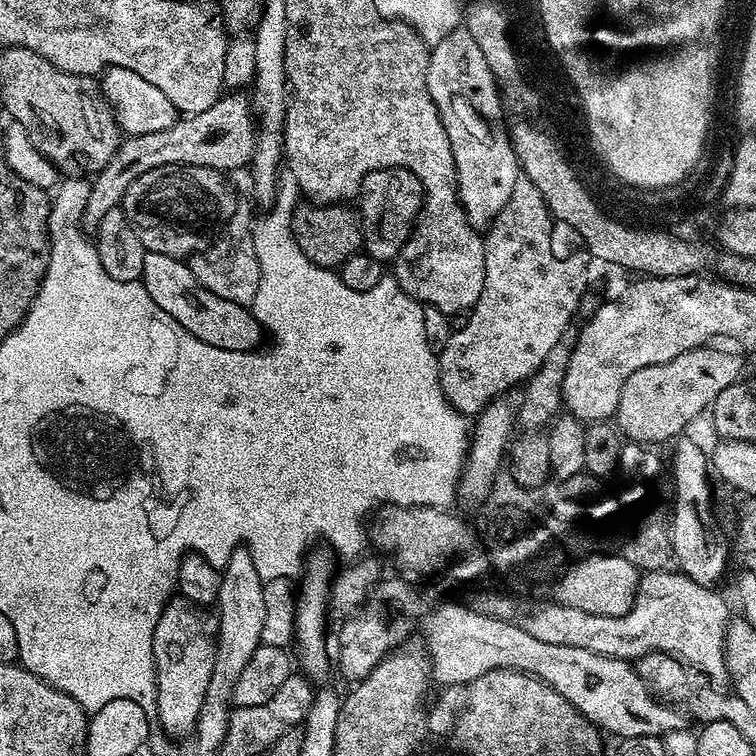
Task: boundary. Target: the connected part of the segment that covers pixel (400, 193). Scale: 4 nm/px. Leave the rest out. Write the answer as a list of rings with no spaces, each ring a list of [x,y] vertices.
[[[383,168],[366,174],[358,193],[358,219],[362,248],[370,258],[381,262],[395,261],[424,208],[424,187],[419,178],[405,168]]]

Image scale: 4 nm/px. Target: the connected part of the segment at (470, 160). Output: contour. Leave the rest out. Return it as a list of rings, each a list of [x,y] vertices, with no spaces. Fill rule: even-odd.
[[[463,26],[446,34],[442,42],[431,45],[426,70],[426,86],[430,90],[430,98],[434,98],[434,106],[438,106],[438,114],[444,123],[446,138],[450,138],[450,150],[454,156],[456,171],[456,192],[460,195],[460,205],[464,207],[466,218],[476,229],[487,229],[492,219],[502,210],[502,206],[506,206],[506,202],[510,200],[510,194],[518,179],[518,165],[506,120],[504,124],[503,118],[500,117],[502,94],[486,62],[486,54],[482,54],[478,42],[470,38],[470,34]]]

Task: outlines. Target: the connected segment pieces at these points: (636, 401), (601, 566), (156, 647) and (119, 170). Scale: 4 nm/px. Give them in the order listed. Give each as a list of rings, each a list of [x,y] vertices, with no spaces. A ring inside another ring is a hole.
[[[705,346],[686,350],[686,354],[678,354],[678,358],[670,358],[670,362],[662,362],[658,366],[642,366],[642,370],[634,370],[630,378],[622,386],[622,398],[618,398],[618,408],[614,417],[615,427],[625,441],[645,446],[656,446],[663,440],[675,441],[687,424],[692,424],[700,415],[707,413],[713,402],[732,384],[737,383],[745,375],[745,357],[739,352],[726,352],[719,346]]]
[[[588,554],[585,560],[580,560],[577,564],[572,564],[560,576],[560,581],[556,584],[556,596],[554,596],[555,603],[565,604],[566,606],[574,606],[574,610],[586,610],[586,614],[602,614],[603,616],[621,616],[626,614],[632,608],[632,604],[636,601],[636,586],[638,583],[638,568],[631,559],[628,560],[624,556],[592,556],[596,554]]]
[[[179,594],[173,595],[165,604],[162,614],[158,618],[158,626],[154,626],[154,638],[152,639],[152,653],[156,667],[156,711],[154,716],[155,719],[160,719],[161,726],[165,728],[163,731],[169,737],[180,738],[176,736],[184,736],[187,732],[189,735],[195,729],[199,710],[202,709],[203,696],[206,694],[210,676],[214,671],[218,634],[217,613],[207,607],[190,602]]]
[[[232,90],[221,95],[219,100],[210,106],[210,110],[193,112],[177,119],[174,126],[166,130],[154,130],[154,134],[138,134],[137,136],[124,136],[120,145],[116,147],[116,152],[106,162],[106,166],[101,172],[95,173],[92,180],[90,198],[86,198],[86,210],[82,217],[85,229],[94,230],[102,222],[102,214],[110,214],[123,201],[126,190],[142,174],[154,170],[158,166],[167,164],[185,164],[186,166],[198,166],[199,168],[213,168],[215,172],[229,174],[235,168],[240,168],[249,163],[252,159],[252,151],[256,149],[256,134],[258,131],[257,121],[249,97],[243,91]]]

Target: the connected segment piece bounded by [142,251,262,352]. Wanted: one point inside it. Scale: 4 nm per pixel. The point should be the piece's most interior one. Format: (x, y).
(169, 280)

